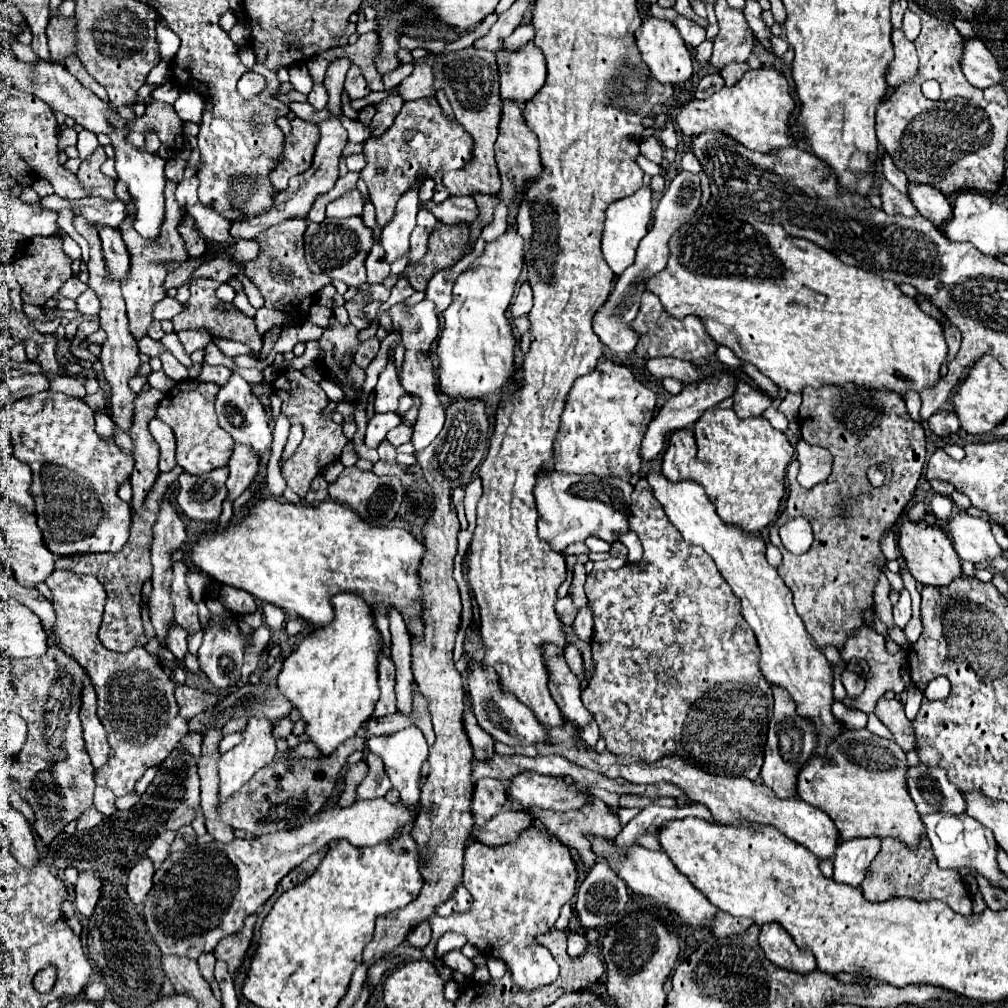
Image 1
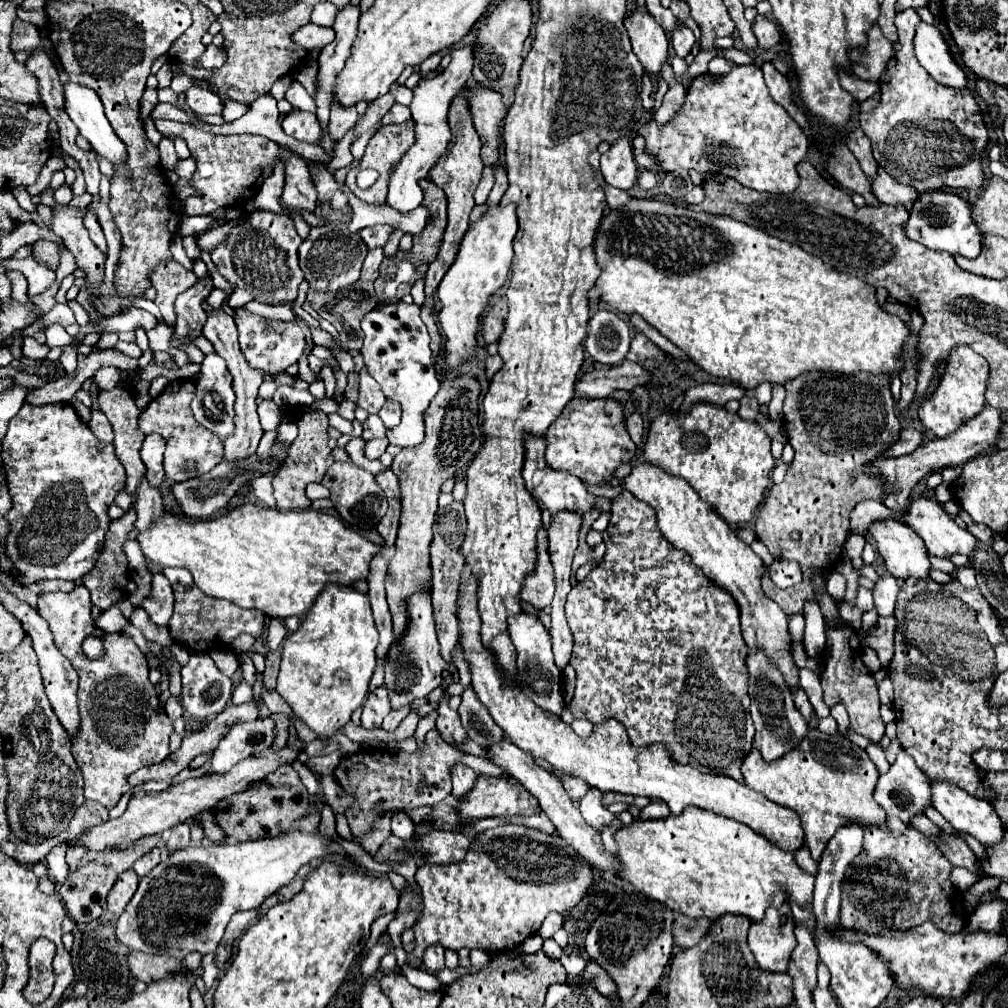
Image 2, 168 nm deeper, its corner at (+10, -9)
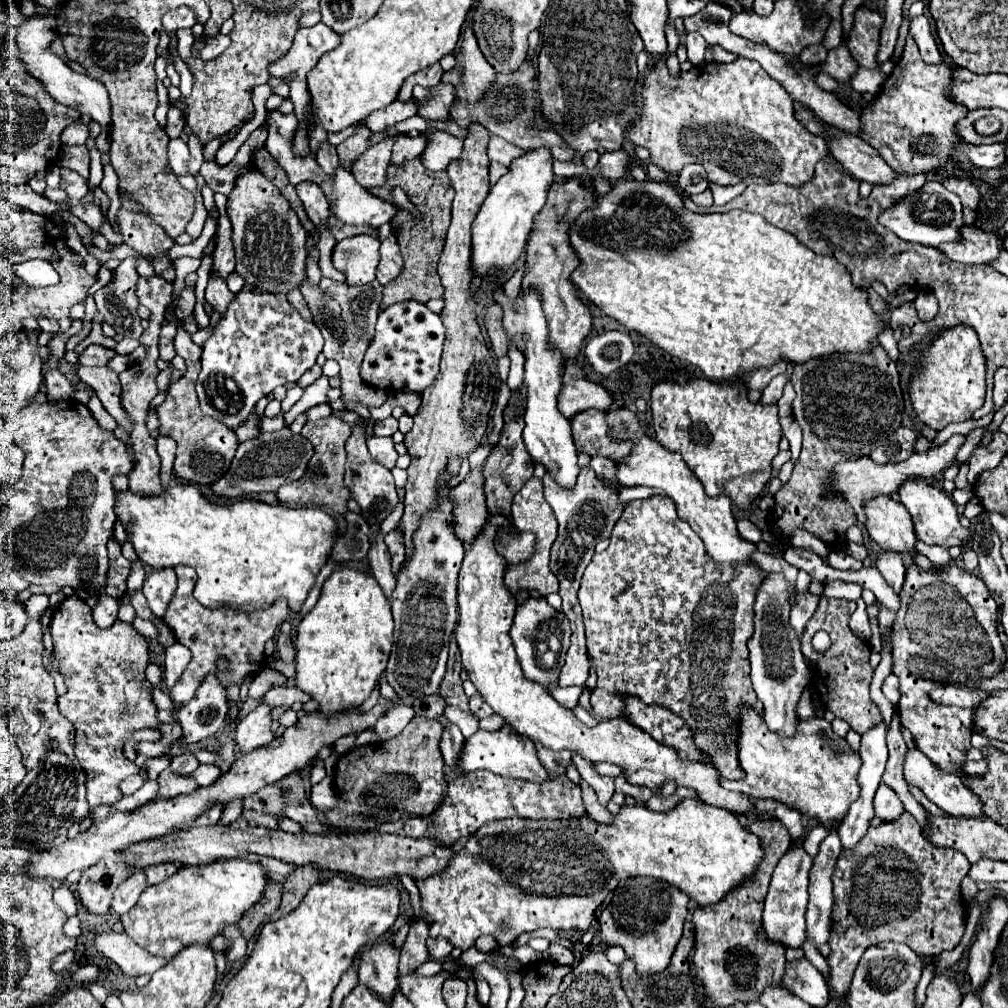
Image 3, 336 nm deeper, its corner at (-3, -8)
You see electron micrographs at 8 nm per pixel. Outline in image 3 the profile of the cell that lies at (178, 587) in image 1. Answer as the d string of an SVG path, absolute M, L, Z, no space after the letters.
M173 568L153 570L147 576L147 580L143 584L143 594L147 596L149 608L153 610L155 616L159 616L159 618L165 616L175 590L177 590L177 576L175 576Z

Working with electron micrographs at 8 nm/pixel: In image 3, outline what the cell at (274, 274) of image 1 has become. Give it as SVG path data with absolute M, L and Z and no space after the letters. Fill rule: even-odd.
M257 170L243 180L233 190L233 196L227 200L227 212L233 226L233 248L237 256L235 274L239 274L249 286L259 286L267 292L287 294L291 288L297 288L303 282L303 272L307 266L307 232L301 226L297 214L281 192ZM247 212L247 216L245 216Z

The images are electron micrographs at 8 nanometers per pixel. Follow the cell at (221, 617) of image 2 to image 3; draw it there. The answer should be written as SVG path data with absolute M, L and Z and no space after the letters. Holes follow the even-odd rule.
M177 566L175 574L179 578L179 586L177 586L177 592L175 592L171 604L169 604L169 610L163 616L163 622L173 630L177 642L187 646L193 654L193 660L187 666L187 670L183 672L179 682L173 686L173 690L169 690L175 706L181 708L193 698L197 684L209 672L215 672L217 676L221 676L221 682L225 686L229 686L233 682L241 684L245 676L255 676L263 668L263 662L265 662L265 656L263 656L265 642L269 638L273 638L275 630L281 626L281 622L287 620L289 608L285 608L285 600L277 600L277 604L273 604L273 608L255 610L255 612L237 612L233 608L211 610L211 608L205 608L203 604L199 604L193 596L193 588L197 584L195 568ZM219 656L227 656L231 660L229 672L217 670L215 660Z

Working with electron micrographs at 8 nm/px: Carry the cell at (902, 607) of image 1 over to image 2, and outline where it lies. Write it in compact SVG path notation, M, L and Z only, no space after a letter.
M882 573L880 581L878 581L878 583L874 585L874 589L872 589L874 607L876 607L878 615L882 615L882 617L892 617L898 591L900 591L900 583L898 583L890 573Z

